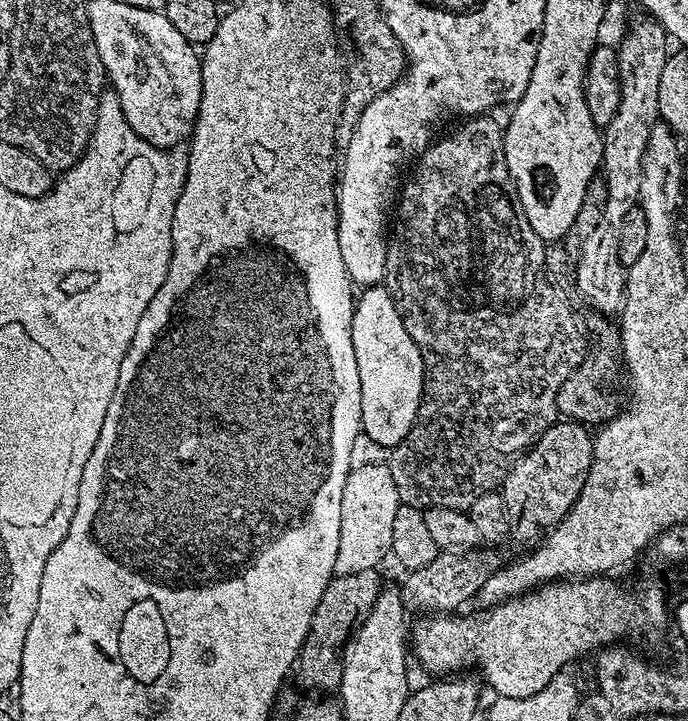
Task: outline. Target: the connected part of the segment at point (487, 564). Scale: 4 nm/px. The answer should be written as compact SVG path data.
M440 550L437 551L434 562L408 572L404 584L399 585L405 613L452 614L463 609L460 607L475 597L477 590L486 582L486 578L490 578L494 570L491 554L480 551L472 550L467 554L461 554L456 550Z

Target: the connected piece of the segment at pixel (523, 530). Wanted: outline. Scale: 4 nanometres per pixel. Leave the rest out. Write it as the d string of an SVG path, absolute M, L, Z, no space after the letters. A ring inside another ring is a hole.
M557 422L508 469L502 495L513 541L528 545L539 541L572 509L592 465L593 439L593 433L583 424Z

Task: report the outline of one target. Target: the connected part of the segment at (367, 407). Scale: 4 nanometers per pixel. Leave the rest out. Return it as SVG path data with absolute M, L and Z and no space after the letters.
M368 286L361 292L364 293L355 297L352 309L352 345L362 382L360 426L370 438L391 450L410 434L416 420L424 389L424 363L414 338L406 334L406 326L387 287Z

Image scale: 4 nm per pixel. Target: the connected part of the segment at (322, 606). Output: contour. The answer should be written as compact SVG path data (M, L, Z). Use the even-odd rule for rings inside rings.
M372 568L356 574L333 575L332 580L322 590L322 598L318 598L318 606L314 610L314 618L310 622L310 630L300 647L298 663L294 668L294 680L309 688L312 692L332 692L339 689L344 669L344 647L349 638L362 622L366 622L366 614L374 606L378 598L382 581L380 572Z

